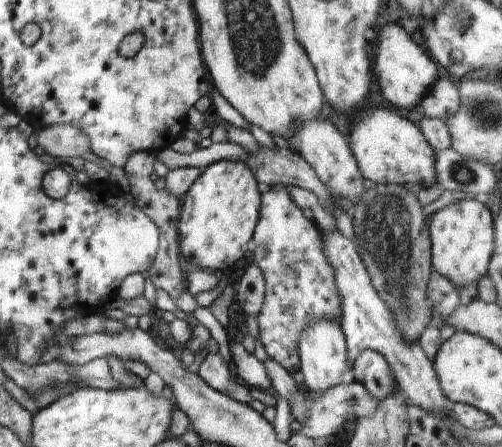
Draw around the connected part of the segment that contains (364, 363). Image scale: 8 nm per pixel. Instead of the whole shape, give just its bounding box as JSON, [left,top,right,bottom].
[352,350,397,400]

